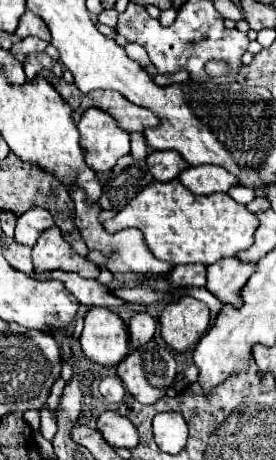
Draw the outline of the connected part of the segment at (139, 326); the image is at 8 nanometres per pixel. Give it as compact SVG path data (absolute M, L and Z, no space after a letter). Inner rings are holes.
M136 312L130 322L128 322L128 328L130 328L130 350L136 350L140 344L146 344L154 332L156 332L156 322L154 318L148 314L148 312Z

